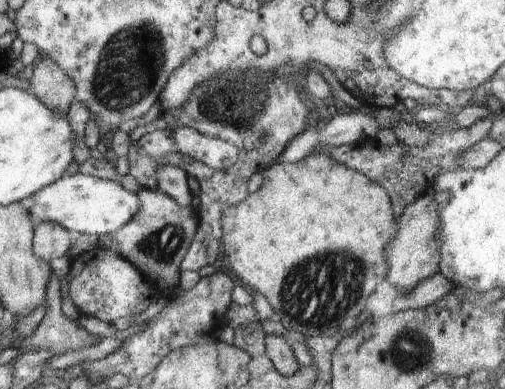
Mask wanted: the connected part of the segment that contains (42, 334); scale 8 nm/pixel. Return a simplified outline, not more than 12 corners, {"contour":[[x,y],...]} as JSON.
{"contour":[[52,275],[46,313],[20,355],[36,350],[64,354],[95,338],[60,315],[60,281]]}

